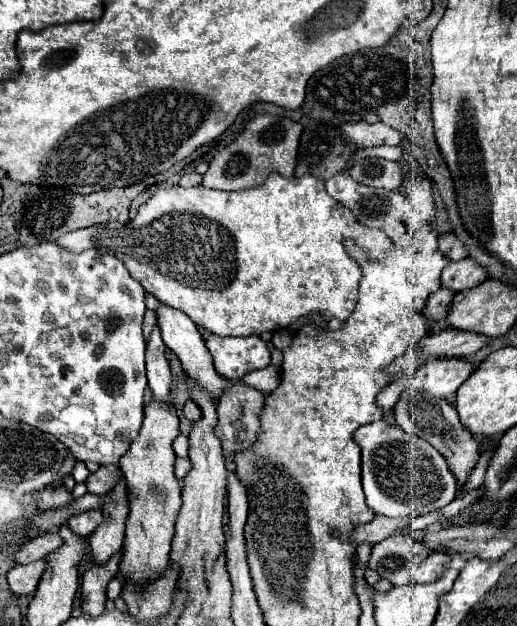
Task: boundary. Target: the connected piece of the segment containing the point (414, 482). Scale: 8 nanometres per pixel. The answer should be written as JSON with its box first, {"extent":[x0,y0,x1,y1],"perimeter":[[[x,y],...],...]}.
{"extent":[355,421,457,517],"perimeter":[[[385,421],[369,423],[357,429],[355,441],[361,447],[361,477],[363,477],[363,491],[367,497],[367,505],[377,513],[385,517],[407,517],[407,515],[427,515],[431,511],[439,511],[441,507],[449,505],[457,495],[457,483],[451,475],[447,461],[443,455],[429,445],[427,441],[421,441],[421,437],[405,433],[397,425],[387,425]]]}

